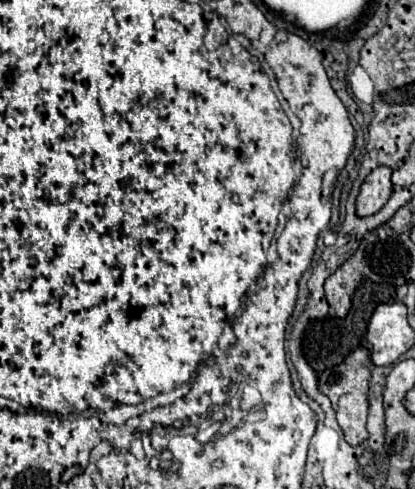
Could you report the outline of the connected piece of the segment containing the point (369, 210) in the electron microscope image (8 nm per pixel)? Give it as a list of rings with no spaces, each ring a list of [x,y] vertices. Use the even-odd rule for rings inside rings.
[[[377,166],[363,182],[361,192],[357,196],[357,214],[359,216],[373,216],[377,214],[393,194],[391,182],[393,170],[389,166]]]

